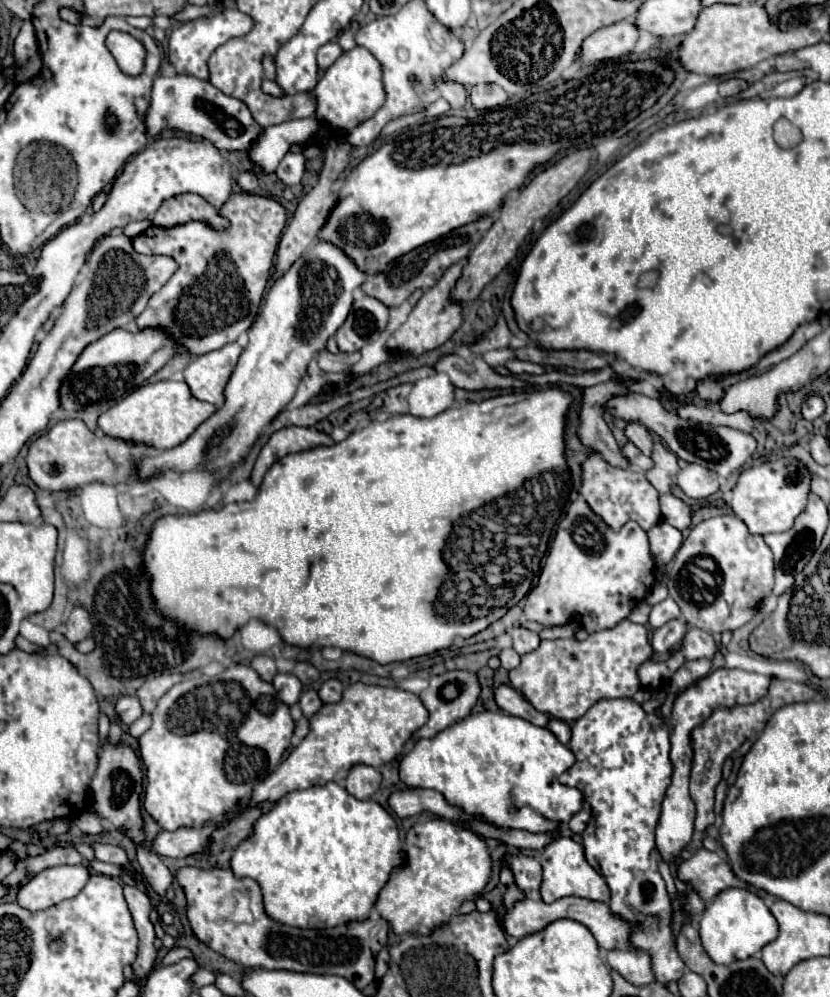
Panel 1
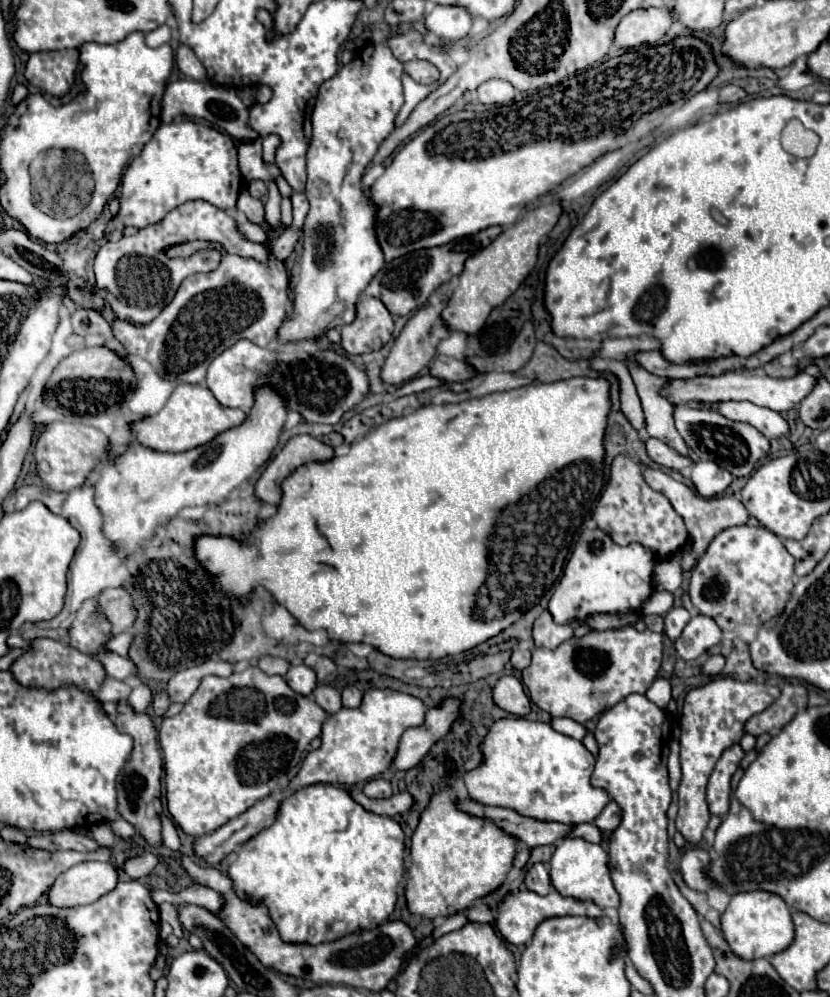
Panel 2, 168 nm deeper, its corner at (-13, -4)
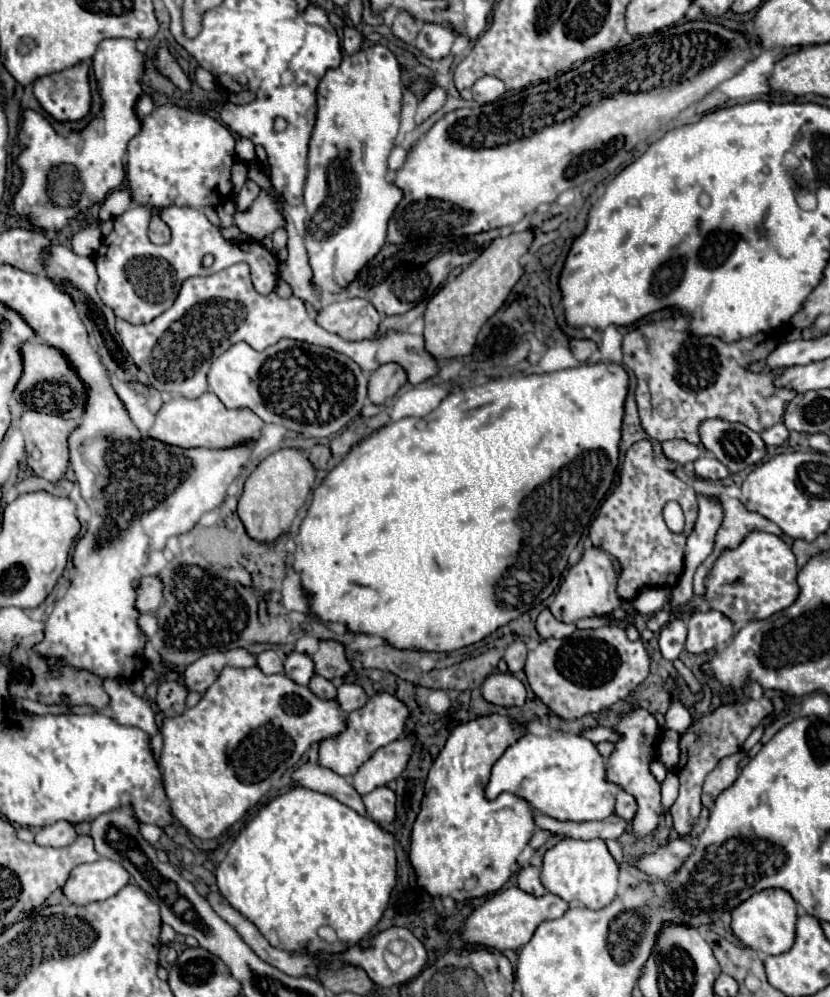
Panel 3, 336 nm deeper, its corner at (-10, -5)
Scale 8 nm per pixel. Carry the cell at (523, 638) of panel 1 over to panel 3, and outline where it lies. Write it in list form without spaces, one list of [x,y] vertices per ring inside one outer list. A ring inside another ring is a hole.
[[[543,610],[537,618],[537,632],[541,638],[563,638],[575,630],[575,624],[563,624],[555,620],[555,616],[549,610]]]

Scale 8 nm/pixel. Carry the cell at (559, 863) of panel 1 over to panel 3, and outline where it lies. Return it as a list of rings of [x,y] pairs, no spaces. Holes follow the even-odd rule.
[[[563,838],[559,844],[545,852],[541,870],[541,882],[547,888],[547,892],[561,896],[565,902],[573,906],[585,906],[591,910],[601,910],[615,900],[617,876],[619,866],[615,864],[603,840]]]

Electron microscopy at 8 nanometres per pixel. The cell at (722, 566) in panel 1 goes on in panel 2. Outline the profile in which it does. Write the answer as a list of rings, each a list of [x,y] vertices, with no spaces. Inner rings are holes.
[[[740,525],[718,533],[706,555],[692,569],[690,599],[694,607],[702,615],[712,617],[722,631],[730,631],[736,625],[762,625],[784,611],[794,589],[794,579],[794,557],[786,551],[782,539],[764,527]]]

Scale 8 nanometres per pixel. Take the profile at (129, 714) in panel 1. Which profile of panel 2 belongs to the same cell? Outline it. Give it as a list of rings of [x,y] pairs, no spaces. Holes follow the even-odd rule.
[[[160,691],[160,693],[156,693],[154,695],[154,701],[152,701],[152,705],[154,705],[154,711],[156,711],[156,715],[164,715],[166,711],[168,711],[168,707],[170,707],[170,697],[166,695],[166,691]]]

